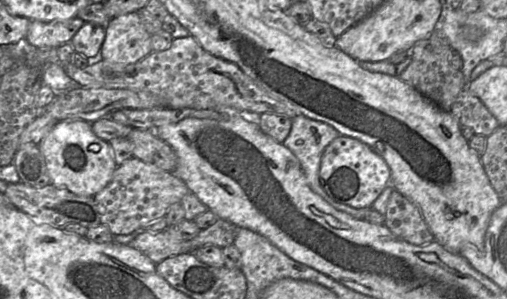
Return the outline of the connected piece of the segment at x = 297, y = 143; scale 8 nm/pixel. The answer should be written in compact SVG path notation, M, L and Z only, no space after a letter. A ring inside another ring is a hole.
M297 115L292 119L290 133L282 144L298 159L313 192L336 210L354 218L363 219L369 208L353 208L335 202L326 194L320 183L319 170L323 152L339 135L340 133L335 128L326 123Z

